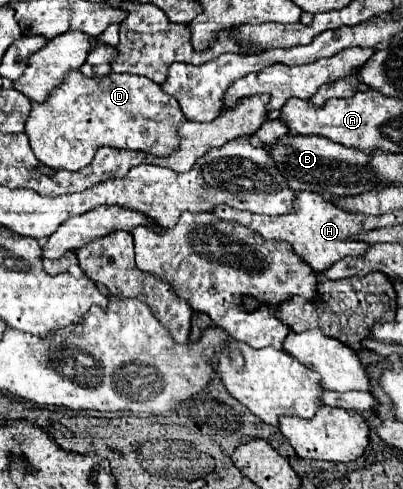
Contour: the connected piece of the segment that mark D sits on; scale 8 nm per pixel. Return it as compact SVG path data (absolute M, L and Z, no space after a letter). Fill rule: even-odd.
M79 70L69 72L65 82L51 92L47 102L35 104L31 108L31 114L25 124L25 132L31 140L31 148L37 156L37 160L45 166L57 168L57 170L69 170L77 172L85 168L97 148L111 146L111 148L125 148L125 150L143 150L153 156L169 156L177 150L177 128L187 118L183 116L177 100L165 92L161 92L161 86L145 76L133 76L133 74L109 74L103 78L85 78Z

